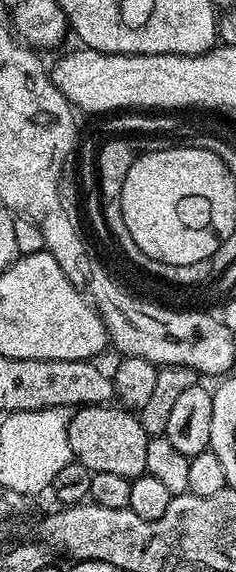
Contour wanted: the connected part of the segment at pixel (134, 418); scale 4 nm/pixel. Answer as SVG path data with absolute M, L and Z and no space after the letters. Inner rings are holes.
M105 404L77 407L72 412L67 434L75 461L92 472L117 474L135 479L145 473L146 446L149 436L140 425L139 415L123 406L112 408Z

